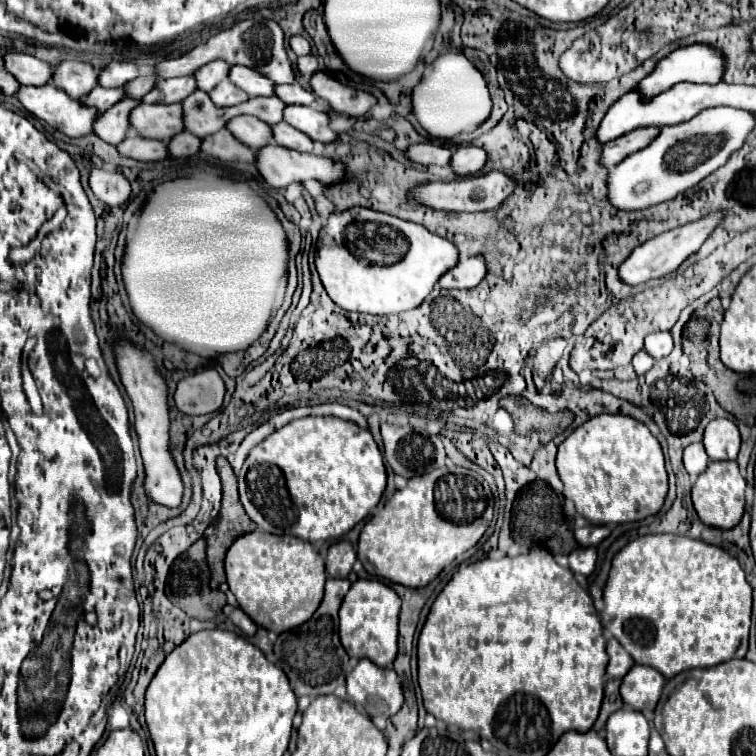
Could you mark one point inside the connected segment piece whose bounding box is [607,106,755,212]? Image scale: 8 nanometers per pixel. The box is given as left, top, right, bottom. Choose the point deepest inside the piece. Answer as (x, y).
(679, 157)

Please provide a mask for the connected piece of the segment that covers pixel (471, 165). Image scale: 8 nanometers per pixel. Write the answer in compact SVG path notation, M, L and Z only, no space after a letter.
M459 146L451 156L451 170L457 176L471 176L485 166L487 154L475 146Z

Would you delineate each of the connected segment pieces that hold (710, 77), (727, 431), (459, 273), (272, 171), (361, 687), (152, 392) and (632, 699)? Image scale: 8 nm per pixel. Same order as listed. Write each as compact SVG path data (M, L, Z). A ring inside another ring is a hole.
M695 42L689 46L681 46L677 50L673 50L669 56L661 58L653 72L649 76L645 76L633 92L637 92L641 96L641 102L649 102L651 98L655 98L657 94L669 90L673 84L677 82L705 82L705 84L719 84L723 80L723 72L725 72L725 54L713 46L713 44L705 44L705 42Z
M717 418L705 430L703 446L711 460L735 460L739 452L741 436L731 420Z
M353 206L343 212L333 212L321 228L315 266L329 298L337 306L365 314L395 314L417 308L437 280L441 288L465 290L485 278L487 266L481 258L471 256L457 260L457 256L457 248L449 240L431 234L421 224ZM439 274L443 276L439 278Z
M269 142L267 146L263 146L255 152L255 168L263 176L263 180L273 188L285 188L293 182L305 182L305 180L319 180L321 184L335 184L335 182L343 182L343 178L347 178L347 172L343 166L339 166L339 162L333 162L325 156L295 152L295 150L289 150L285 146L273 144L273 142Z
M359 660L347 676L347 694L353 702L367 710L381 712L385 718L399 712L403 704L403 690L393 668L379 670L379 666Z
M127 342L117 344L117 368L121 374L121 382L133 400L135 408L135 431L139 434L139 449L145 462L145 490L153 502L163 506L179 506L183 498L183 482L179 470L169 452L169 410L167 410L167 386L157 370L153 358L133 348Z
M635 664L621 680L621 698L633 710L653 712L663 692L665 678L647 666Z

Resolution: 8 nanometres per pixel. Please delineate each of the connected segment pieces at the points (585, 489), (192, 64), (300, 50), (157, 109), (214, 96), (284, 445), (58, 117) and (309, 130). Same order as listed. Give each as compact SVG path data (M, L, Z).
M599 414L575 428L557 452L557 472L563 482L563 496L573 500L575 510L591 524L625 524L643 520L661 510L667 496L667 470L657 438L639 420L623 414Z
M255 16L251 20L243 20L239 24L235 24L233 28L219 32L217 36L209 38L205 44L189 50L187 54L175 58L175 60L165 60L161 64L155 66L153 74L159 78L167 78L167 76L185 76L187 72L195 74L203 64L213 62L213 60L225 60L231 66L233 64L241 64L241 66L249 66L253 70L257 70L259 74L267 76L269 80L277 82L277 84L291 84L295 80L295 72L291 68L291 62L287 58L287 50L285 50L285 42L283 42L283 32L279 28L277 22L273 20L263 20L261 16Z
M291 36L289 46L291 46L291 50L293 50L297 56L305 56L305 54L311 52L311 46L309 46L309 42L307 42L303 36Z
M137 104L129 114L129 124L139 132L143 138L151 140L163 140L173 138L183 130L183 118L181 118L179 104Z
M223 80L209 92L209 98L215 102L215 106L235 106L239 102L245 102L249 96L243 94L243 90L239 90L235 84Z
M307 416L293 420L259 442L243 462L239 480L239 498L247 516L259 530L269 534L287 534L305 542L339 540L359 524L379 504L387 474L383 456L367 428L333 416Z
M51 82L47 86L19 86L17 98L31 114L71 138L93 134L91 122L99 114L81 106L81 102L67 98L67 94L57 86L51 86Z
M285 106L283 122L305 132L313 142L333 142L335 132L329 128L329 116L323 112L315 112L309 106Z

